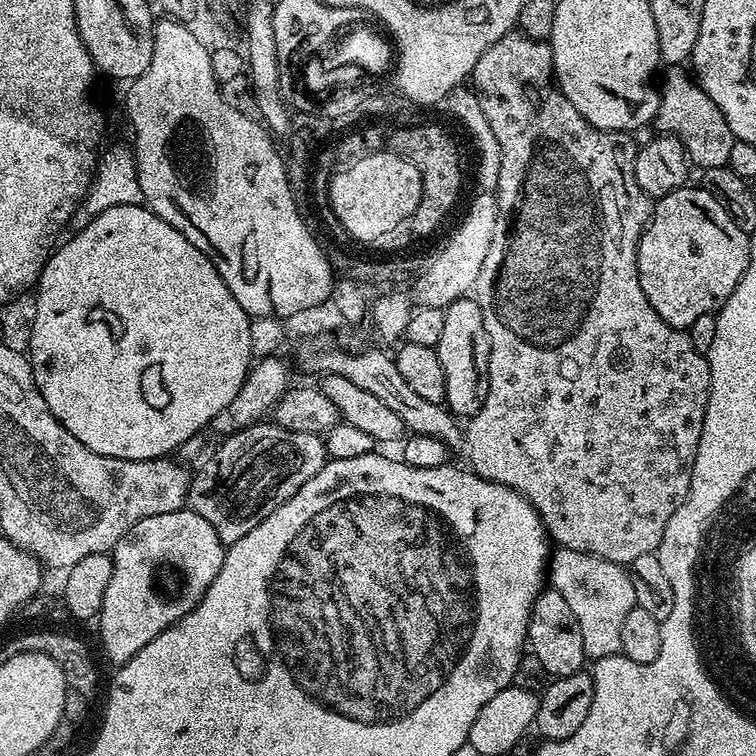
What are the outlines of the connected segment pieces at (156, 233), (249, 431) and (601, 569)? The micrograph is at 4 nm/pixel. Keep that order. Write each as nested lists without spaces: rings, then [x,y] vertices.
[[[143,203],[127,204],[126,206],[110,206],[110,210],[102,210],[95,213],[98,223],[94,230],[80,232],[76,240],[72,240],[69,248],[64,248],[64,253],[57,256],[53,264],[48,264],[46,274],[46,290],[44,291],[44,312],[38,318],[38,334],[32,336],[28,347],[27,357],[32,361],[32,373],[34,382],[46,402],[50,406],[50,414],[58,418],[58,422],[82,446],[94,450],[94,454],[102,454],[110,458],[122,458],[123,460],[159,460],[175,453],[192,436],[198,436],[211,425],[212,420],[230,402],[234,402],[234,394],[242,390],[242,382],[248,376],[248,370],[254,363],[254,357],[250,350],[250,326],[252,320],[238,306],[234,294],[222,282],[222,274],[214,270],[214,262],[190,242],[170,222],[166,222],[161,216],[152,211]]]
[[[257,422],[248,428],[241,428],[221,444],[224,445],[201,466],[200,473],[191,477],[188,504],[191,511],[214,526],[214,534],[218,534],[225,546],[246,538],[246,534],[250,534],[258,522],[294,498],[294,494],[298,494],[298,490],[302,490],[302,486],[306,486],[306,482],[310,482],[310,478],[314,478],[314,474],[318,474],[326,463],[325,441],[319,435],[295,433],[294,430],[280,428],[275,422]]]
[[[557,547],[549,557],[548,576],[551,587],[562,594],[578,621],[585,657],[592,661],[619,655],[622,621],[636,605],[631,573],[596,555]]]

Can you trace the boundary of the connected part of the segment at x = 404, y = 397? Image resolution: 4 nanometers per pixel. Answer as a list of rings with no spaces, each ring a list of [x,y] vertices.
[[[328,334],[301,339],[297,343],[300,345],[296,348],[297,366],[304,372],[316,372],[315,374],[325,376],[339,374],[349,382],[354,382],[354,386],[362,390],[370,390],[374,398],[379,398],[383,404],[390,406],[390,410],[394,410],[394,414],[398,414],[398,418],[402,418],[404,427],[409,433],[438,438],[452,450],[464,444],[464,432],[461,425],[460,428],[456,425],[459,424],[457,417],[453,416],[444,404],[426,402],[426,398],[421,398],[402,379],[402,374],[398,374],[396,361],[389,353],[387,356],[380,348],[372,348],[369,352],[347,352],[346,349],[339,348],[331,339],[333,337]]]

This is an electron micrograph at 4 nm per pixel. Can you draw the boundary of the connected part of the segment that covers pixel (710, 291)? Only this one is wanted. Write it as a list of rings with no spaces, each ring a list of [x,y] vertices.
[[[685,186],[659,197],[652,209],[652,217],[644,228],[636,251],[638,282],[642,282],[642,294],[658,310],[658,314],[670,326],[691,329],[698,318],[719,312],[738,286],[750,258],[749,233],[738,230],[734,218],[726,214],[722,202],[714,198],[703,186]]]

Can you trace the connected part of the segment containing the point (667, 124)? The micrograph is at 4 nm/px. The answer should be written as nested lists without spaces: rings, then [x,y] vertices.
[[[672,66],[667,71],[664,84],[659,85],[660,105],[654,121],[655,131],[665,136],[675,136],[688,153],[689,161],[695,167],[697,164],[697,169],[725,167],[734,137],[722,110],[710,102],[710,94],[706,94],[706,90],[702,90],[683,67]]]

